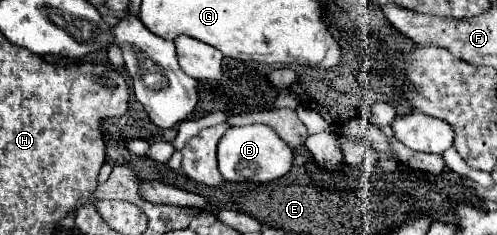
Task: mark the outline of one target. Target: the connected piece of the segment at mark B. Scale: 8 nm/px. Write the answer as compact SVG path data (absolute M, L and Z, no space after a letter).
M240 126L228 128L218 142L218 170L228 182L272 182L282 178L292 168L292 150L270 126Z

